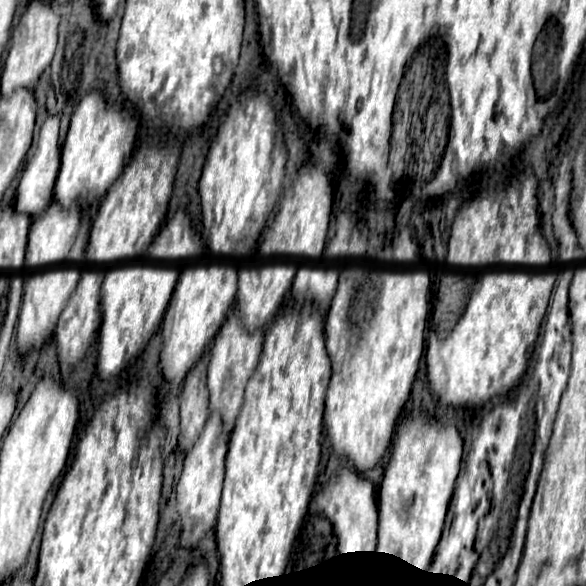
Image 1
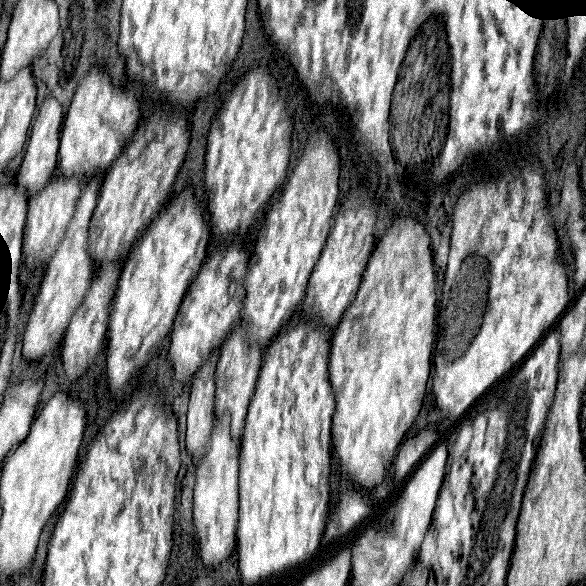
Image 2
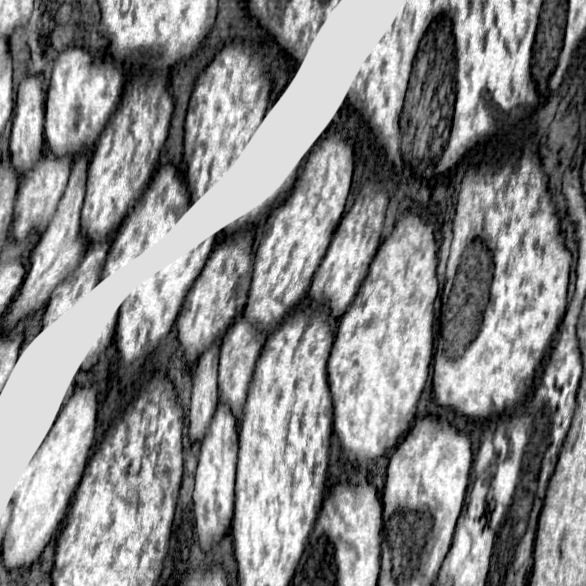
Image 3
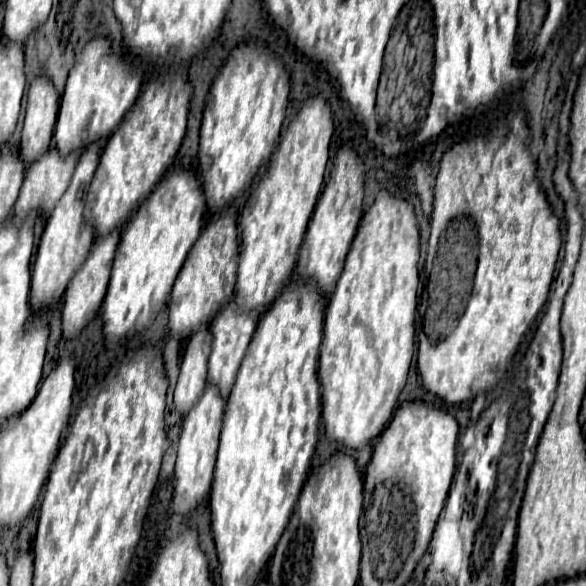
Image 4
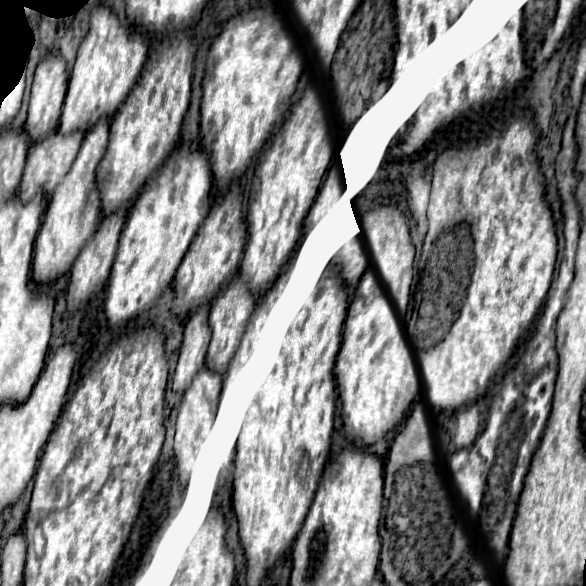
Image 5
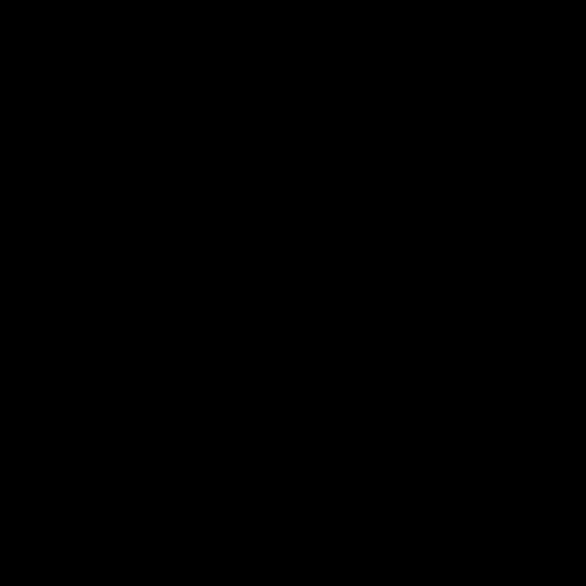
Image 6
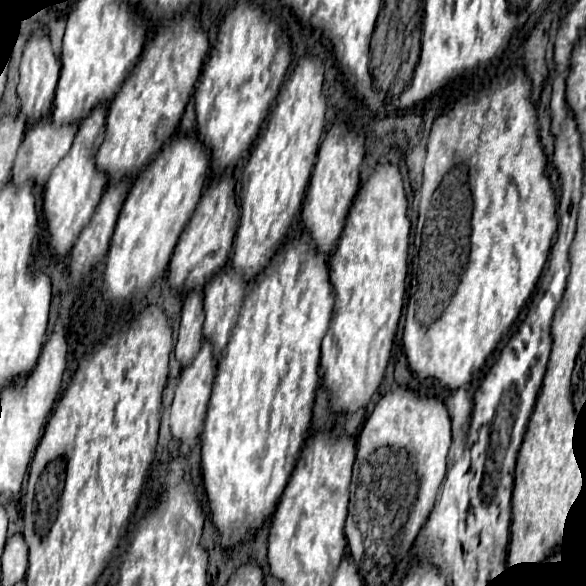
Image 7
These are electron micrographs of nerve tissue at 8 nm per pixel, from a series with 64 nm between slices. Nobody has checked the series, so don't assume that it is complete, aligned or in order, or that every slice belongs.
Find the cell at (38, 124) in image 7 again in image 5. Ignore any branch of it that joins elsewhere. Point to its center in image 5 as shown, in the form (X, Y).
(49, 160)

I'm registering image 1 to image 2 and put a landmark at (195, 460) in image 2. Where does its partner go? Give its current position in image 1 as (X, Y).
(183, 434)

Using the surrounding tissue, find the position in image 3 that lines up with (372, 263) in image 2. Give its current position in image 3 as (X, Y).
(379, 265)

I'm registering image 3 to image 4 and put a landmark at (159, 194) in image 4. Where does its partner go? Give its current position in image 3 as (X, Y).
(149, 186)

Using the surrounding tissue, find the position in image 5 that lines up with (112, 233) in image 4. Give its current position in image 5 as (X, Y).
(117, 225)

